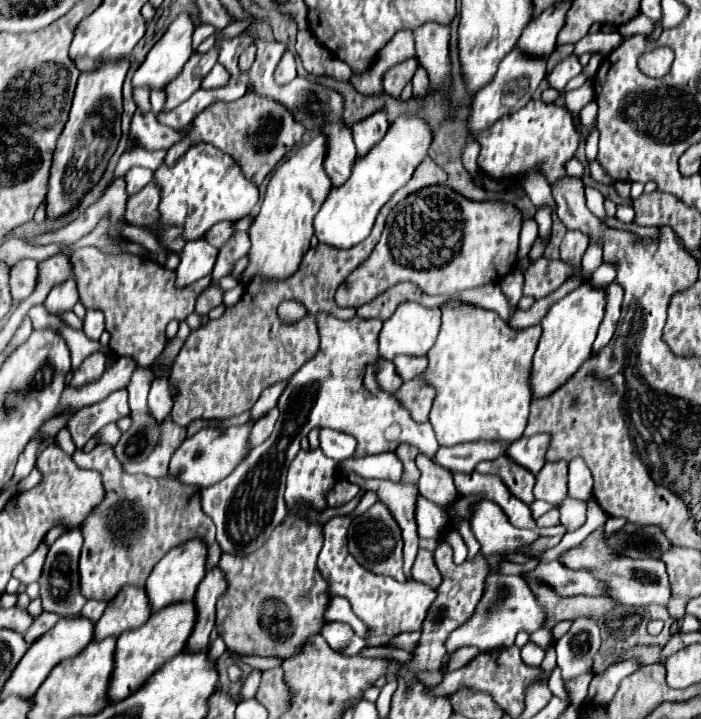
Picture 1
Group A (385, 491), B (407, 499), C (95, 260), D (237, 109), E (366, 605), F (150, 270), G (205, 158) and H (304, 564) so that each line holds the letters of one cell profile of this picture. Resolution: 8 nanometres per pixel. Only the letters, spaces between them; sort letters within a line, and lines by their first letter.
A B
C F
D
E
G
H

